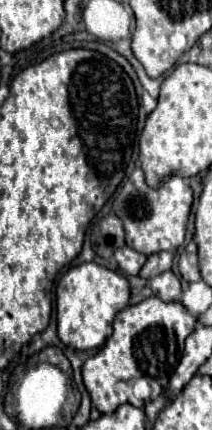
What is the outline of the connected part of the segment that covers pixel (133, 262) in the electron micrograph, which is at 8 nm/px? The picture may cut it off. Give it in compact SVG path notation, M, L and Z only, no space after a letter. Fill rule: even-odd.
M125 245L125 247L115 251L115 261L117 261L119 269L125 271L127 275L137 275L141 271L143 263L147 261L147 257L143 253L139 253L139 251Z

